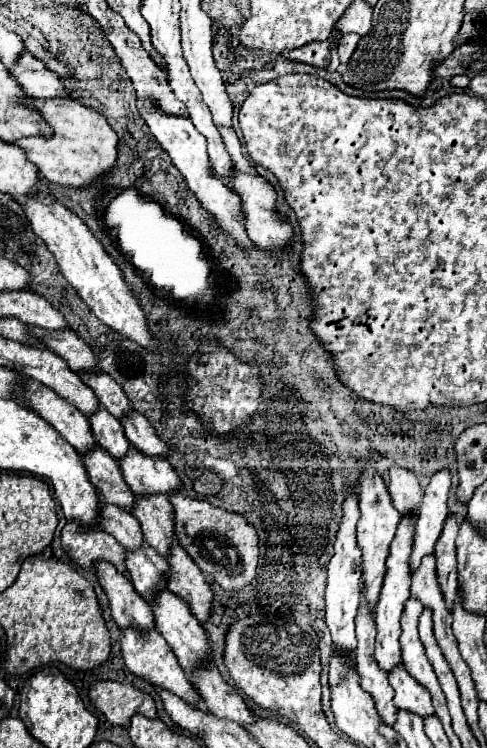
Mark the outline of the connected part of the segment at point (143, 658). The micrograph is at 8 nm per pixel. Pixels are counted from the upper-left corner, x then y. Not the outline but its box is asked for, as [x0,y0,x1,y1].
[122,628,200,706]

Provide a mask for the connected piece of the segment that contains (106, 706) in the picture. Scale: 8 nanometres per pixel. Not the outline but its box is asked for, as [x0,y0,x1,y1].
[88,680,156,724]

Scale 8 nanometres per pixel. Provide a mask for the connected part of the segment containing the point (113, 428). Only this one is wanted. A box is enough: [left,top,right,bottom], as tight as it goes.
[90,408,132,458]

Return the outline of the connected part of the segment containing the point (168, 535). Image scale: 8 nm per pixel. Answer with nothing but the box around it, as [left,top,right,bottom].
[132,494,176,556]

